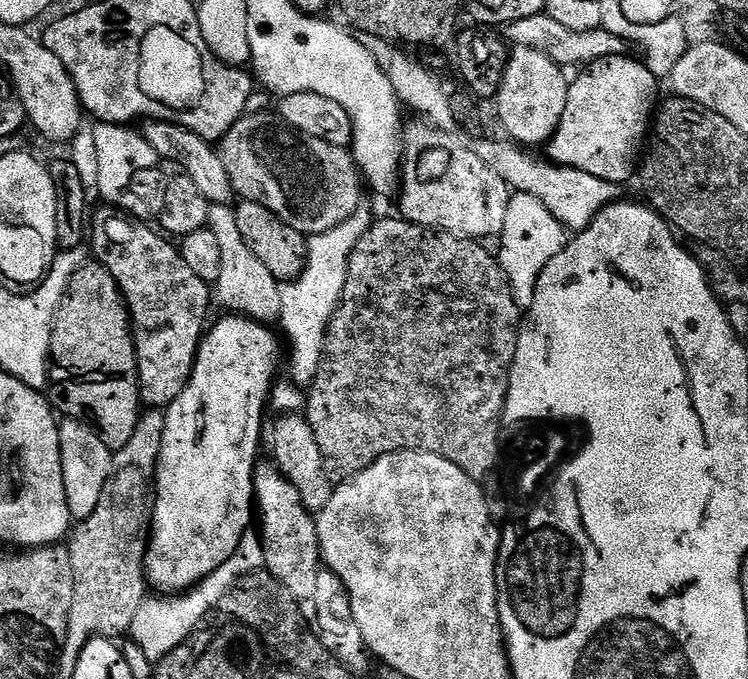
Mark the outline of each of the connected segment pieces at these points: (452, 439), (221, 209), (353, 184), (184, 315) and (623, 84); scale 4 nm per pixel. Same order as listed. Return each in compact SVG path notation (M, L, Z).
M403 218L396 220L377 219L368 228L368 233L354 246L348 260L346 286L340 295L340 305L328 324L324 339L324 357L318 366L318 374L312 387L307 389L306 419L318 438L318 450L322 450L324 469L333 485L339 486L346 480L366 470L375 460L395 452L429 452L438 454L454 466L458 466L468 476L483 478L495 455L495 433L498 420L502 418L501 403L508 396L508 379L512 373L512 363L516 357L516 347L522 327L522 309L512 297L508 279L500 268L500 261L484 249L483 243L463 240L449 232L438 232L435 228L423 228L421 224L411 224Z
M214 204L208 210L208 227L217 241L220 251L220 274L214 283L215 299L232 314L247 317L260 323L277 321L281 312L279 281L273 278L266 266L254 257L253 252L241 240L235 211L225 204Z
M271 111L259 112L258 114L245 114L230 131L225 134L223 140L219 141L218 151L222 160L222 166L226 168L226 174L232 183L233 193L240 200L249 200L250 202L258 202L262 206L266 206L266 210L270 210L279 220L286 222L286 226L290 226L294 230L298 230L306 238L311 238L322 234L326 230L334 230L334 226L338 226L342 222L346 222L346 218L350 218L357 209L362 206L360 200L360 188L362 189L362 177L357 169L355 160L352 159L352 153L348 148L339 148L338 146L330 146L330 142L326 142L322 138L314 138L313 136L302 136L299 132L293 132L279 115L273 114Z
M102 206L100 208L101 209L95 214L93 220L90 220L90 240L92 236L92 250L95 254L93 257L97 260L97 263L103 265L107 272L114 278L117 286L120 288L120 293L124 298L124 302L128 307L129 323L132 325L132 336L135 342L136 368L139 370L141 405L148 410L164 410L167 409L169 404L173 404L178 398L178 394L182 394L182 390L188 385L188 380L196 362L196 352L203 339L203 333L206 328L204 320L210 302L212 304L212 290L209 283L200 280L198 276L192 273L189 266L186 265L186 262L184 262L181 257L179 249L175 245L172 246L170 244L172 242L166 239L161 233L158 233L158 235L152 229L142 224L136 224L126 218L110 216L111 209L109 207Z
M631 54L598 58L593 64L587 65L577 81L568 85L566 110L558 122L556 132L546 144L547 159L561 168L582 170L586 174L594 174L594 178L602 178L611 184L623 186L638 172L638 161L658 108L656 84L658 78L648 69L647 63L643 59L635 60Z

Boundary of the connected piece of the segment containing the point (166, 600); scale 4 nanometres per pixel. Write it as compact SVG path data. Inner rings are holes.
M253 531L245 532L240 548L231 558L223 563L216 571L212 571L204 580L194 588L178 594L166 594L147 597L134 616L134 622L131 623L131 630L128 633L131 641L143 650L144 654L152 662L159 661L168 653L174 651L180 643L184 642L194 632L194 624L198 618L213 607L214 602L222 596L222 592L228 588L228 584L242 572L254 568L264 559L264 551L261 548L260 538Z

